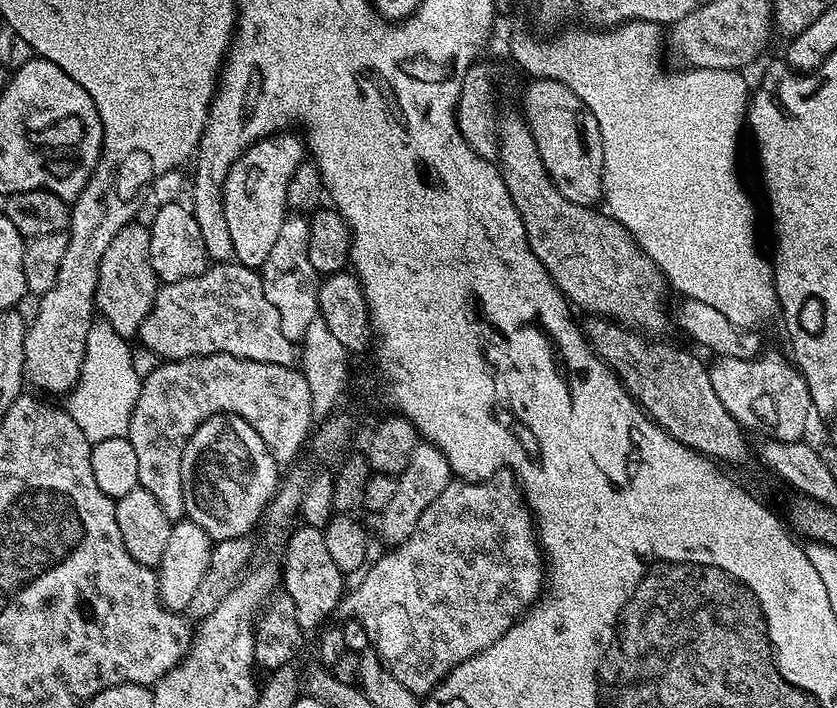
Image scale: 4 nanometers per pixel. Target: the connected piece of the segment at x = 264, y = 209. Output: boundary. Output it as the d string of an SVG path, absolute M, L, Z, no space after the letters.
M280 130L275 136L267 136L257 144L251 144L230 170L222 189L224 224L228 227L228 240L239 263L248 268L263 269L270 249L278 242L284 217L290 209L286 198L286 186L294 178L294 170L306 159L306 144L295 136L295 131Z

